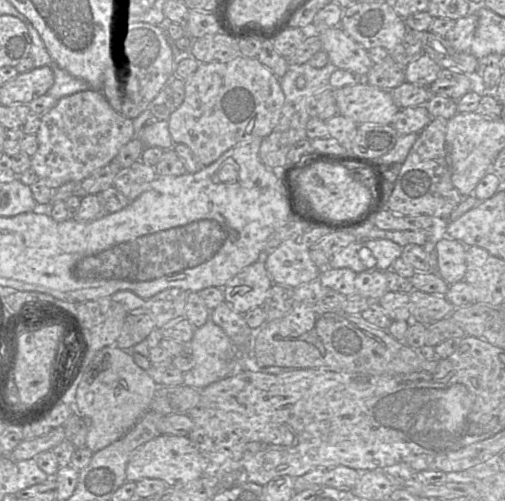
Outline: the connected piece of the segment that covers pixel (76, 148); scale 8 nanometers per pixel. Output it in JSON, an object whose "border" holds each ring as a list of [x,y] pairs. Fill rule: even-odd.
{"border":[[[88,89],[57,100],[50,110],[41,115],[36,137],[38,149],[31,157],[30,169],[36,174],[37,182],[57,189],[65,183],[83,180],[109,164],[119,150],[135,137],[135,130],[133,121],[116,112],[100,91]]]}

